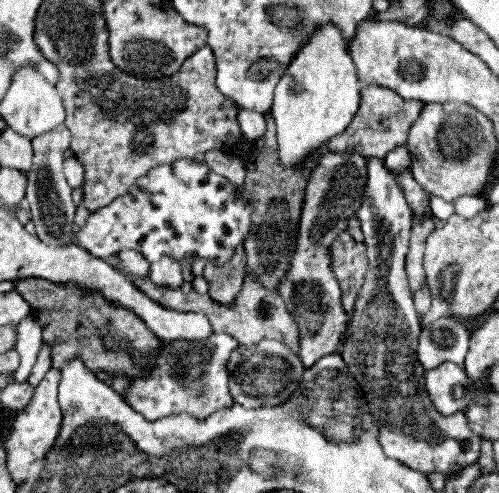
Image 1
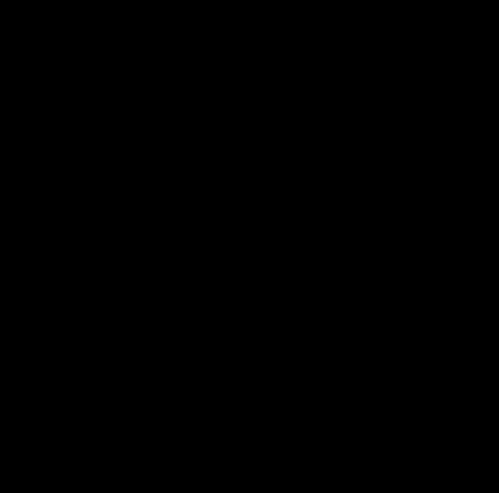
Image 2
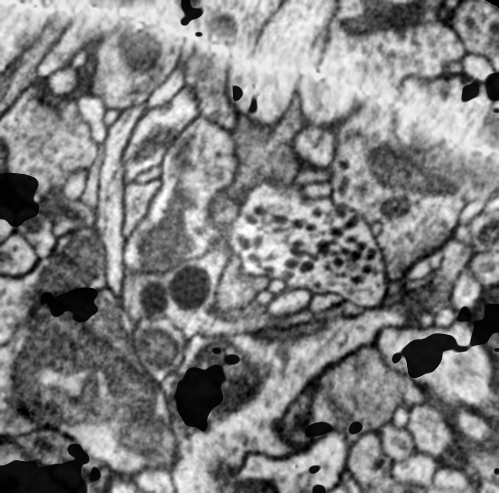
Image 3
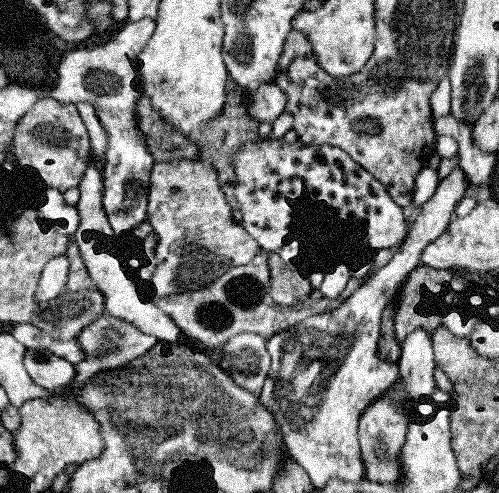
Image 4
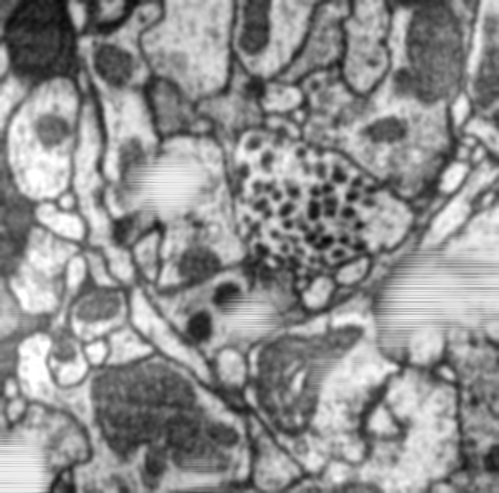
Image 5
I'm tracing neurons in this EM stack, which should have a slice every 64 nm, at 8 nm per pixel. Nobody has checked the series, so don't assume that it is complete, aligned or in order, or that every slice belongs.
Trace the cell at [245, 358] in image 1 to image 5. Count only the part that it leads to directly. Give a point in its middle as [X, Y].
[228, 368]

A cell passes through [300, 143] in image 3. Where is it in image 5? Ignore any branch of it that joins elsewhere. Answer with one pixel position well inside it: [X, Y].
[274, 98]

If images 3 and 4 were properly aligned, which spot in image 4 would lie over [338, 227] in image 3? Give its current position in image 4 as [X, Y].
[324, 173]

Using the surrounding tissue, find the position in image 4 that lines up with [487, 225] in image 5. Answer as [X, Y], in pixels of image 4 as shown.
[464, 230]

